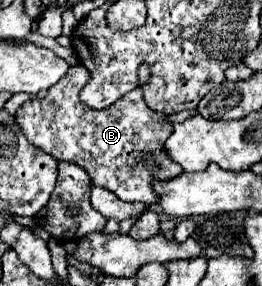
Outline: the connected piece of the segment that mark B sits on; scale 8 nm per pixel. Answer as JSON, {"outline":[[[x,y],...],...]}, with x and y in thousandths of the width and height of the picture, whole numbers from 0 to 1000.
{"outline":[[[298,220],[260,241],[260,255],[206,297],[229,304],[229,360],[176,346],[137,346],[92,360],[61,423],[84,444],[99,486],[198,542],[214,563],[260,563],[313,584],[359,647],[427,668],[466,703],[542,703],[580,717],[603,682],[580,668],[580,626],[634,633],[695,605],[695,584],[641,563],[626,535],[626,493],[656,465],[656,437],[626,430],[626,402],[557,374],[542,339],[542,297],[565,283],[573,241],[534,227],[527,304],[496,332],[458,339],[405,381],[351,381],[305,353],[305,304],[336,290],[336,248]]]}

